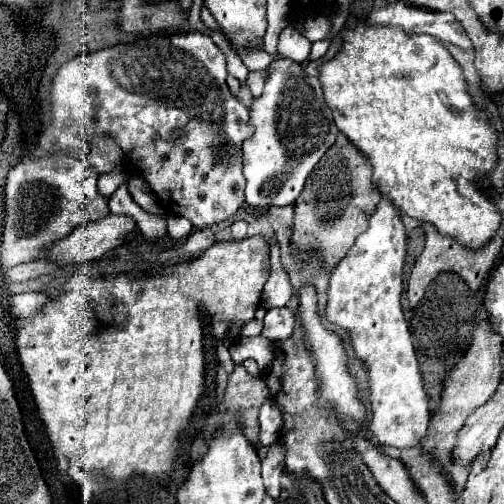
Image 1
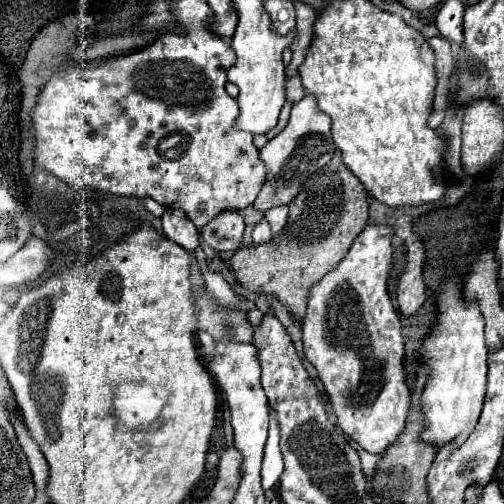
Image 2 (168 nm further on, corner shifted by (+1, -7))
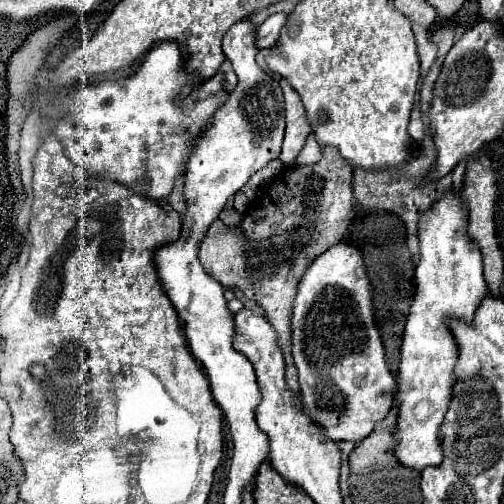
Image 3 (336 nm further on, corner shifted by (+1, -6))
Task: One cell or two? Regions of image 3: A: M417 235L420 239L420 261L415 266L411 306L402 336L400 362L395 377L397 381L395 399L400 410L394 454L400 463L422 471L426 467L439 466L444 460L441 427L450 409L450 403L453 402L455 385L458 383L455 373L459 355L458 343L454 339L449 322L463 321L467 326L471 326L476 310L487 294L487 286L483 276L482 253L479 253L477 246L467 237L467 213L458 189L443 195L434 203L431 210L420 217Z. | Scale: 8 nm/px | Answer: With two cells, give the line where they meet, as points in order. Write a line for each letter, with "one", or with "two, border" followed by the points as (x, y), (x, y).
A: one

